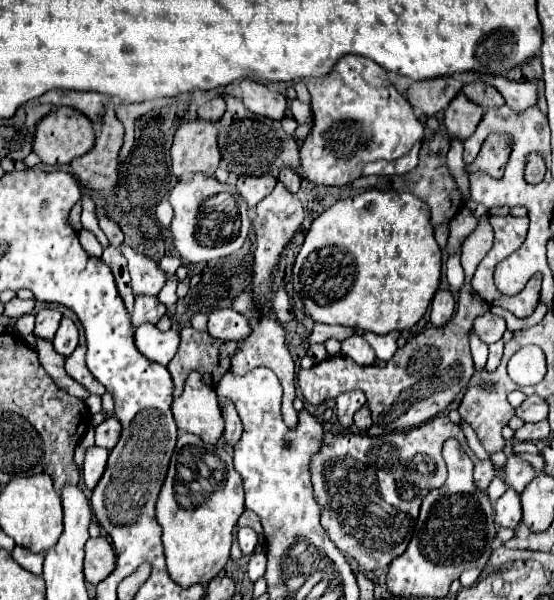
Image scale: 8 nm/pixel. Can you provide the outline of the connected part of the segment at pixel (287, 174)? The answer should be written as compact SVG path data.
M285 167L285 169L281 169L281 173L279 173L279 181L281 181L291 193L297 193L299 183L301 183L301 177L299 177L293 169Z

